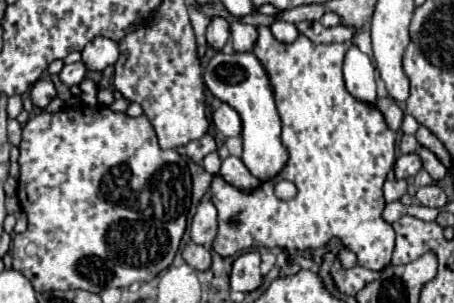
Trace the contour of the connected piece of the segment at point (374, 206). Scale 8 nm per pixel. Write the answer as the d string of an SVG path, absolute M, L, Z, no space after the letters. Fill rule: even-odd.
M258 27L258 41L256 41L256 47L254 47L254 55L256 55L258 61L264 65L264 69L266 69L266 73L268 73L268 77L270 77L270 83L272 83L272 89L274 89L274 97L276 97L276 107L278 107L278 113L280 113L280 119L282 119L282 143L284 143L284 147L288 149L290 159L288 159L288 165L284 167L284 171L282 171L280 175L276 175L274 179L262 183L256 191L252 191L252 193L248 193L248 195L240 193L238 189L234 189L232 185L228 185L228 183L222 181L220 177L214 177L214 181L212 181L212 185L210 185L210 193L212 193L212 203L214 203L216 209L218 209L218 235L216 235L212 247L214 247L214 251L220 253L222 257L228 257L228 255L234 255L234 253L238 253L238 251L244 251L244 249L250 249L250 247L258 247L258 245L264 245L264 247L282 247L282 249L300 249L300 251L304 251L304 249L318 249L318 247L326 245L332 237L338 237L346 247L350 247L350 249L358 255L358 265L362 265L362 267L366 267L366 269L372 269L372 271L382 271L384 267L390 265L390 261L392 261L392 249L394 249L394 239L396 239L396 231L394 231L392 225L390 225L388 221L384 221L384 217L382 217L382 211L384 211L384 207L386 207L386 201L384 201L384 195L382 195L382 183L384 183L386 175L388 175L388 172L392 169L396 161L395 147L397 143L397 132L390 131L390 129L386 127L384 117L382 117L382 113L380 113L376 107L356 101L356 99L346 91L344 79L342 79L342 59L344 59L344 55L346 55L346 49L348 49L348 45L332 45L332 43L330 43L330 45L316 45L316 43L312 43L312 41L310 41L308 37L304 37L304 35L300 35L300 37L298 37L294 43L290 43L290 45L288 45L288 43L280 43L280 41L276 41L276 39L272 37L269 27ZM282 179L296 183L298 193L296 193L296 197L290 199L290 201L282 201L282 199L278 199L278 197L274 195L274 187L276 187L276 183L282 181ZM232 217L238 219L236 225L230 223Z

